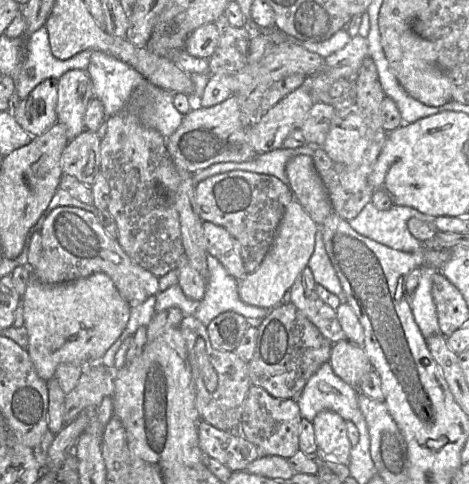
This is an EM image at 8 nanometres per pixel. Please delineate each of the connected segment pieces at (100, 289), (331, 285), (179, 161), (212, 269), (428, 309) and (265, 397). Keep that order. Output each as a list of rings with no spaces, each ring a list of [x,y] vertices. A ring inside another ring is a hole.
[[[31,272],[21,305],[23,326],[29,337],[26,350],[44,381],[53,378],[57,366],[62,363],[85,366],[99,362],[120,337],[130,316],[130,305],[104,273],[61,284],[46,284]]]
[[[318,230],[315,236],[314,251],[307,267],[312,271],[316,285],[325,288],[332,294],[343,298],[342,287],[332,263],[326,253],[322,233]]]
[[[231,95],[220,104],[192,109],[183,115],[180,126],[166,139],[166,148],[176,168],[193,175],[217,163],[252,160],[256,153],[248,141],[247,130],[242,123],[238,98]]]
[[[207,254],[206,256],[208,278],[206,280],[206,288],[204,297],[201,300],[191,300],[184,295],[182,289],[176,284],[172,285],[164,291],[160,291],[156,296],[155,312],[159,313],[168,308],[179,308],[183,314],[183,317],[192,316],[197,318],[204,326],[208,326],[209,323],[223,312],[235,312],[245,319],[247,319],[251,325],[261,321],[269,312],[264,308],[250,306],[244,303],[238,292],[238,283],[233,279],[221,265],[221,263],[214,257]]]
[[[420,268],[419,282],[409,297],[412,315],[421,334],[427,340],[439,333],[437,312],[432,298],[433,275],[436,270]]]
[[[251,386],[243,405],[238,433],[254,444],[261,456],[279,456],[288,459],[299,450],[301,420],[296,399],[277,399],[263,388]]]

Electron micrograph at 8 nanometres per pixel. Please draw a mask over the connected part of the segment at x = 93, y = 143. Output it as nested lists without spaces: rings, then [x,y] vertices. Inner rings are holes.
[[[87,130],[71,139],[61,156],[63,175],[72,176],[91,188],[100,172],[100,144],[96,132]]]

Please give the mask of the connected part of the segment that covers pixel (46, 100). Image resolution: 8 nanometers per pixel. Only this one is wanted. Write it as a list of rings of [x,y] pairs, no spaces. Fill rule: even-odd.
[[[46,79],[25,99],[14,102],[10,110],[26,132],[38,137],[57,122],[56,103],[57,80]]]

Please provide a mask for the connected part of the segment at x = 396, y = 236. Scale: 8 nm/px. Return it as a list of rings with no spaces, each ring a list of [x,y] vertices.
[[[370,201],[348,223],[358,234],[388,248],[408,253],[423,252],[423,242],[414,238],[407,229],[407,222],[411,218],[418,218],[429,224],[436,219],[407,206],[378,210]]]

